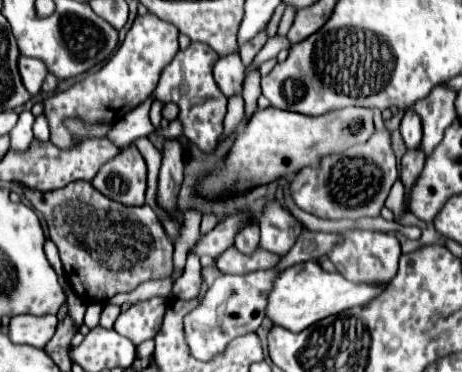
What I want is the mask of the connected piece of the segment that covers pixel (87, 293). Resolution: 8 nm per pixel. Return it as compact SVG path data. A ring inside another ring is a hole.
M72 182L60 190L38 192L24 186L26 200L48 224L72 290L88 302L106 302L118 292L132 292L140 282L172 274L174 242L148 206L124 206L100 194L90 182Z

